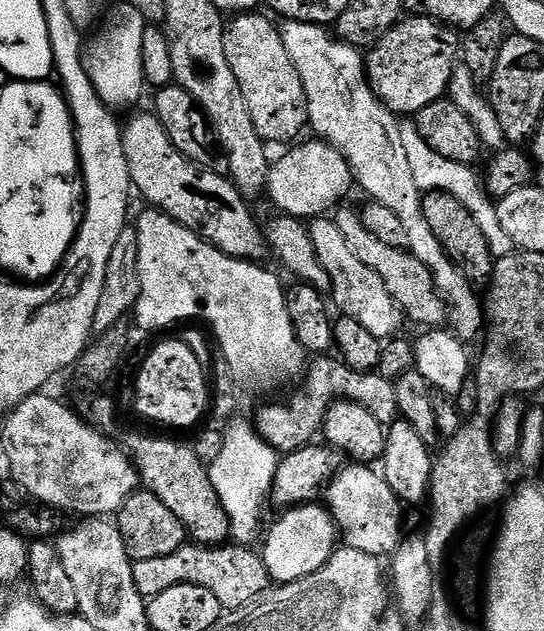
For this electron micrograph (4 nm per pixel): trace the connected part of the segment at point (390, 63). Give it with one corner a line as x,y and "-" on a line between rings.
416,19
413,22
413,25
401,23
389,29
380,38
375,48
369,52
373,53
370,55
368,53
366,57
368,84
376,93
377,99
396,115
402,115
404,112
414,115
418,111
422,111
422,107
426,107
426,103
441,100
447,94
453,66
458,61
458,37
449,26
427,19

